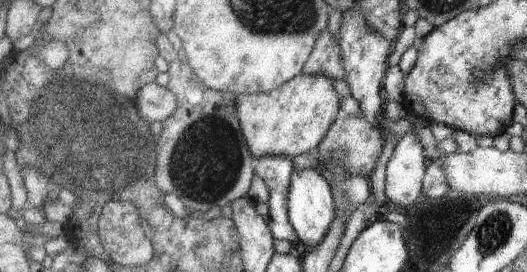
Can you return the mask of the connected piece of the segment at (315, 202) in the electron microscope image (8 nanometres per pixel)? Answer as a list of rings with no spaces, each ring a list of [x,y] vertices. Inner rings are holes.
[[[312,167],[306,169],[294,169],[290,177],[290,189],[286,199],[288,221],[296,232],[297,239],[304,245],[316,247],[327,237],[335,221],[335,198],[331,191],[331,184],[324,179],[323,174]]]

